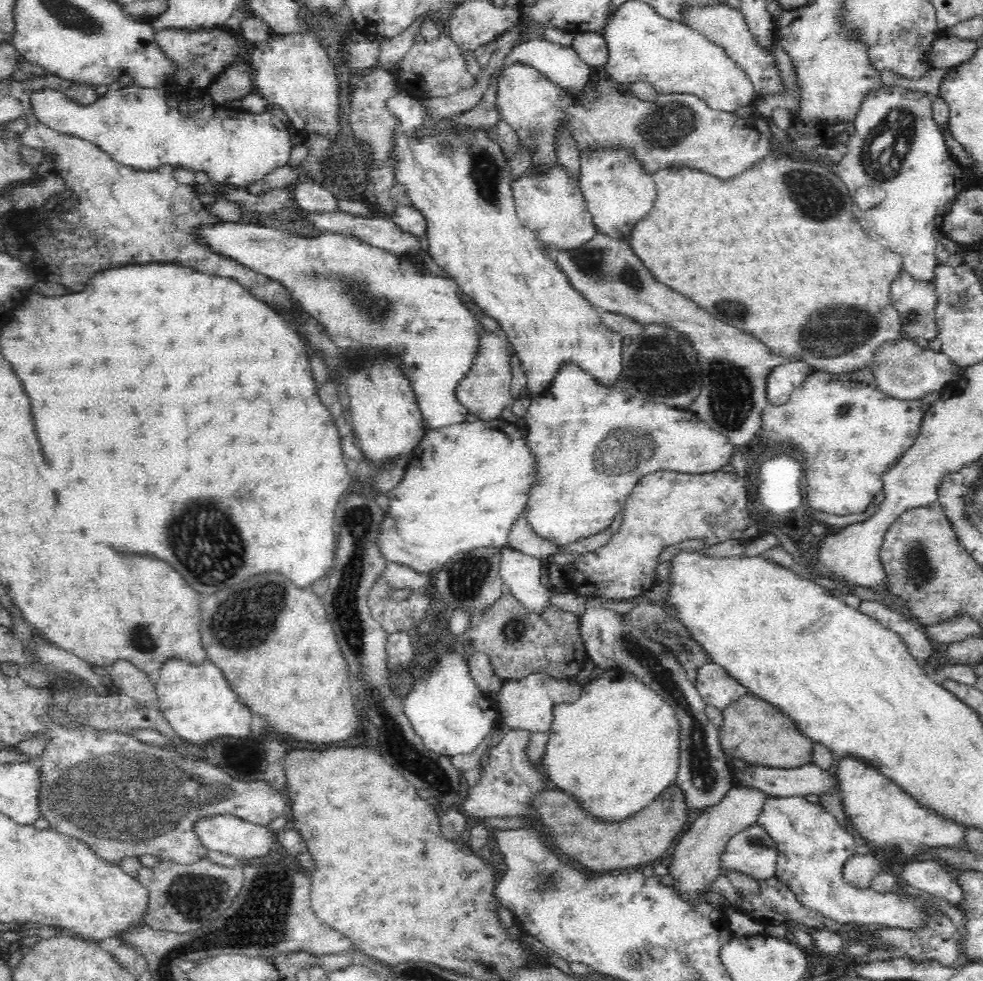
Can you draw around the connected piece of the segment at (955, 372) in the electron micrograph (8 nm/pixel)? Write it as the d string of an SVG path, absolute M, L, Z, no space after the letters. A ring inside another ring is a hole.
M906 339L886 343L882 348L878 348L868 365L874 375L878 390L898 400L916 400L922 399L924 396L932 394L933 392L940 393L949 383L960 382L963 374L963 369L956 366L953 360L950 360L950 357L946 356L942 351L934 352L928 348L922 348L917 343Z

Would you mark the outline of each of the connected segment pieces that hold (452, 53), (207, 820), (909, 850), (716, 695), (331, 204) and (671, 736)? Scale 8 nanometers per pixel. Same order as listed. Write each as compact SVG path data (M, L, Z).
M440 27L440 29L438 38L432 42L428 42L420 33L417 34L404 58L389 69L401 88L420 100L430 99L433 96L440 98L440 96L454 94L458 90L470 89L477 81L468 71L466 58L462 55L458 43L448 35L445 27Z
M214 814L214 816L202 816L195 825L196 835L208 850L218 850L222 854L230 854L241 861L256 862L269 854L276 841L275 832L268 830L267 826L252 824L242 820L240 816L234 814Z
M842 757L837 768L838 794L842 797L841 804L844 804L843 812L869 846L896 848L904 858L908 858L930 848L954 846L963 841L966 827L946 821L937 812L923 808L891 778L886 778L864 761Z
M712 662L703 664L698 669L695 688L707 706L711 705L719 710L728 708L730 702L750 694L723 666Z
M302 176L290 188L300 209L310 213L334 213L339 210L336 198L314 178Z
M615 669L612 673L605 672L584 685L581 696L575 702L554 706L554 722L552 722L552 728L550 728L549 732L546 752L544 752L544 760L542 760L542 764L539 764L541 768L540 771L545 773L547 780L550 780L558 790L562 790L562 792L566 792L566 794L572 794L572 796L580 802L580 806L582 806L592 818L596 818L598 821L606 823L623 822L627 820L628 816L632 816L636 814L636 812L640 812L642 808L646 808L646 804L654 802L656 796L660 796L666 788L676 782L681 764L681 725L679 724L679 719L676 717L674 708L672 708L660 694L656 694L654 689L644 684L641 680L638 680L630 671Z

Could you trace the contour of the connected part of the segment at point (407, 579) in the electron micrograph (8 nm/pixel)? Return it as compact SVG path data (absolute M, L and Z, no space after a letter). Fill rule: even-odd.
M387 562L378 578L394 590L404 590L404 588L411 588L412 591L426 590L433 584L430 582L433 578L432 574L420 574L410 567L394 562Z

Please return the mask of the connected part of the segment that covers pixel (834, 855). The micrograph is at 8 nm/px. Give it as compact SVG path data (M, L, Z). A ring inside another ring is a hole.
M798 796L772 797L765 802L757 824L777 844L775 876L789 886L806 908L819 912L832 922L921 929L925 927L928 915L940 911L931 901L916 895L898 894L898 890L858 889L848 883L844 879L843 868L846 860L856 854L856 842L820 802L812 803Z

